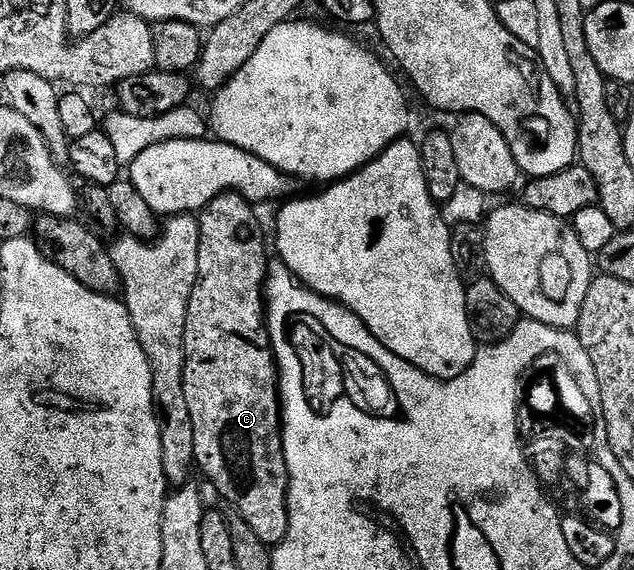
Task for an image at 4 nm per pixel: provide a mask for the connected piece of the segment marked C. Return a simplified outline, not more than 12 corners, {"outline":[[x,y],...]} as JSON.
{"outline":[[253,203],[199,215],[184,391],[198,470],[288,531],[270,255]]}

